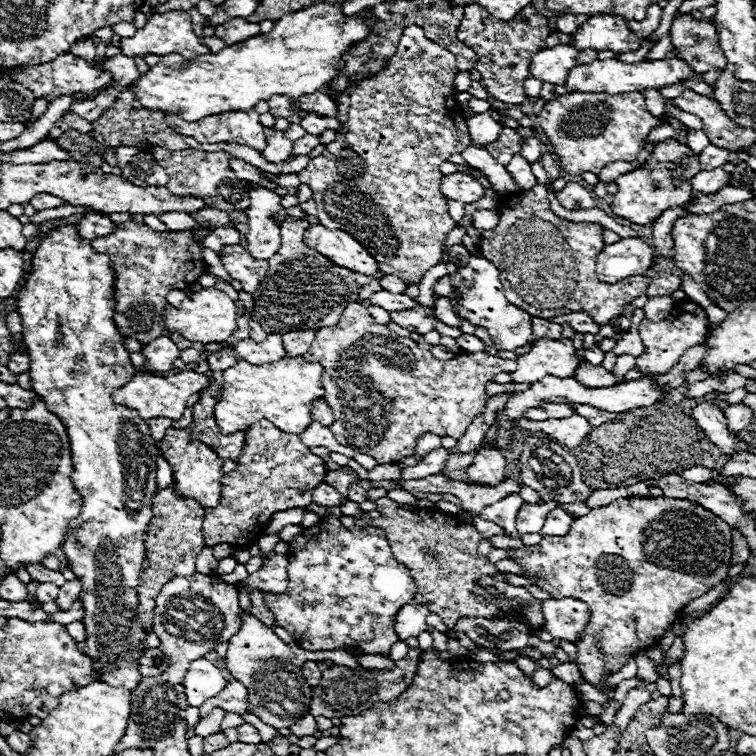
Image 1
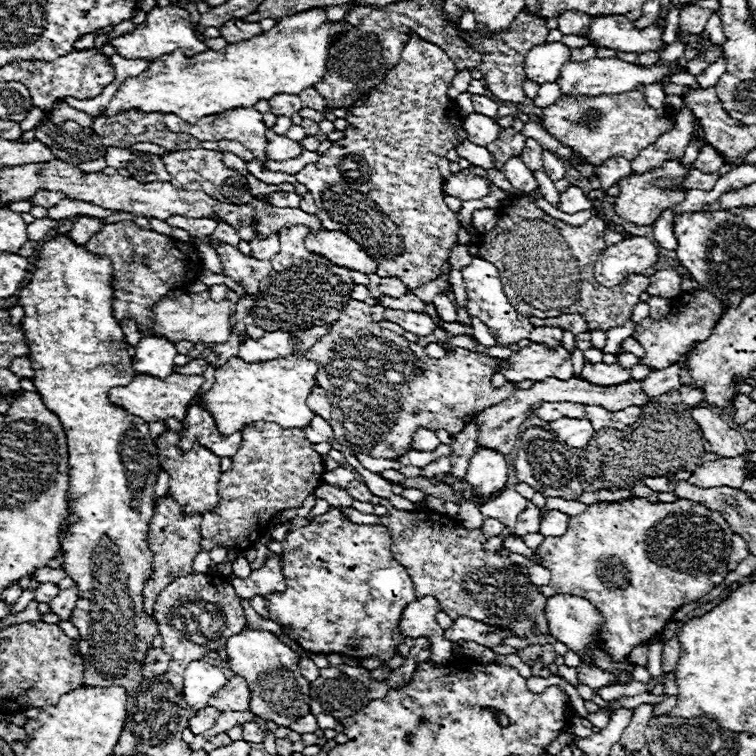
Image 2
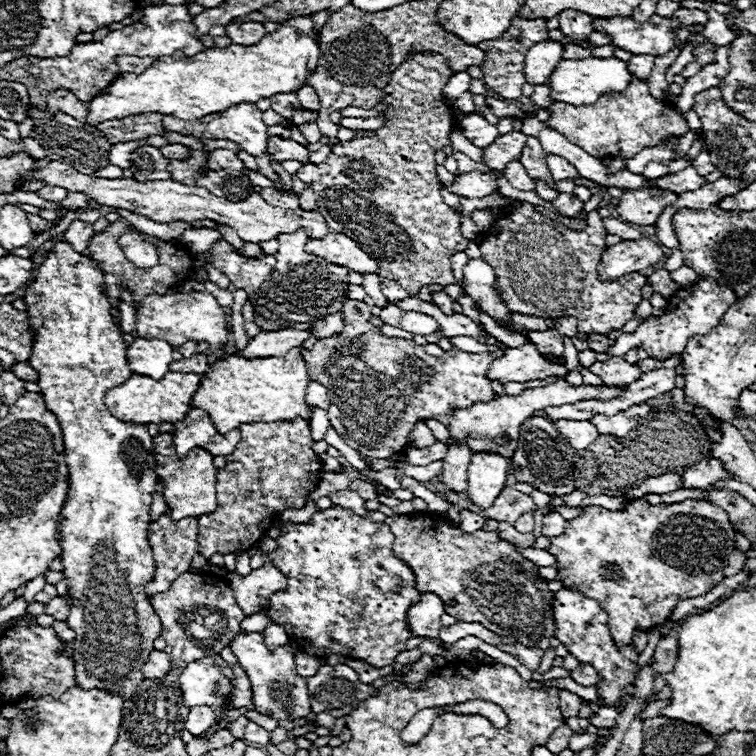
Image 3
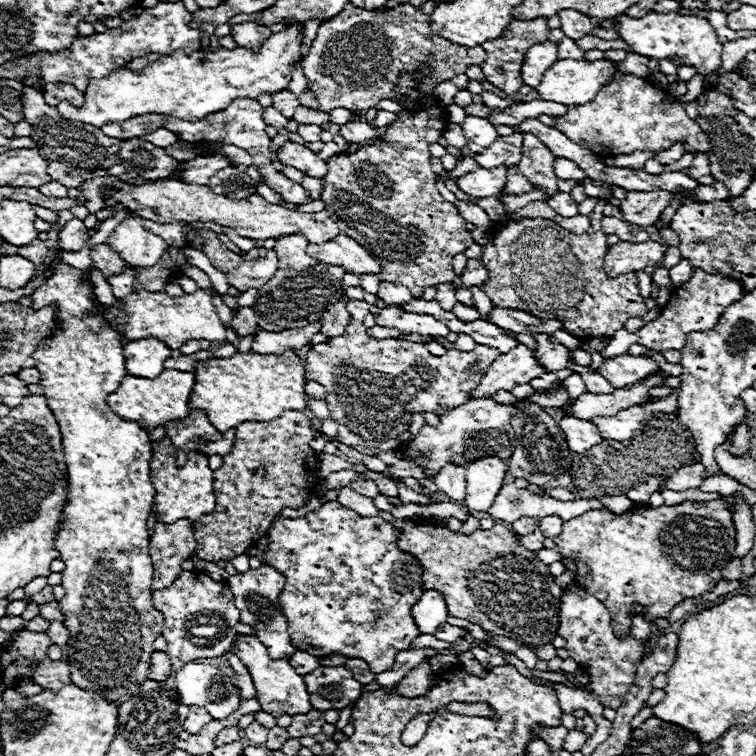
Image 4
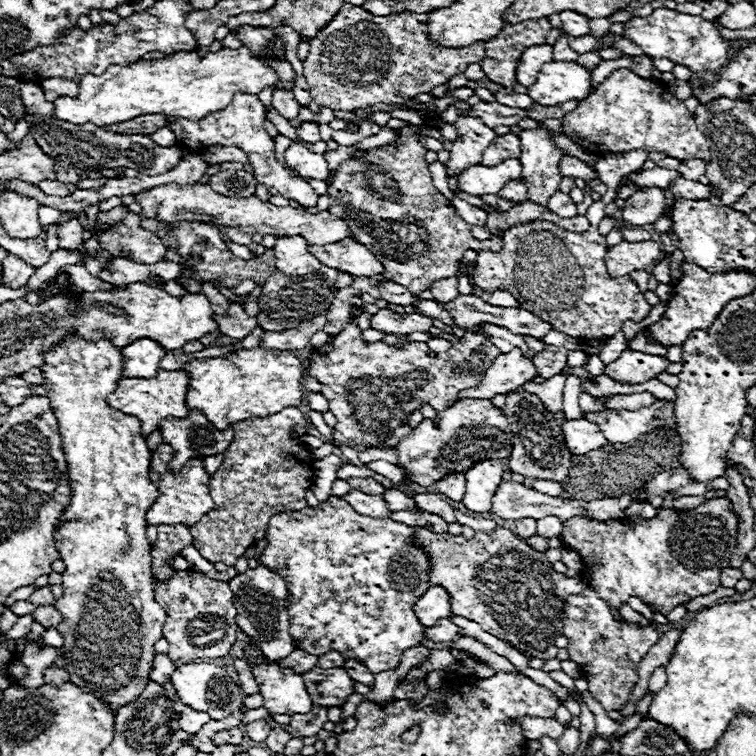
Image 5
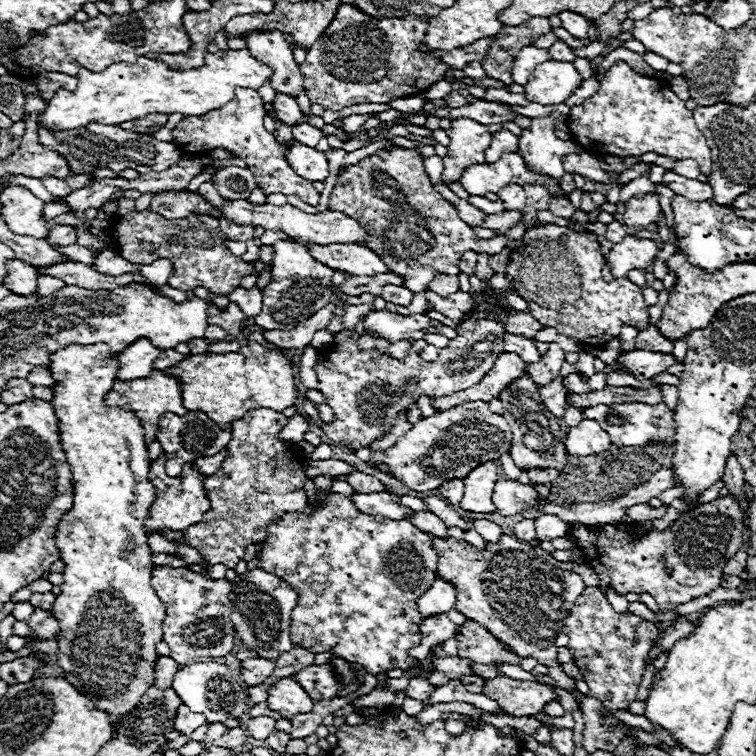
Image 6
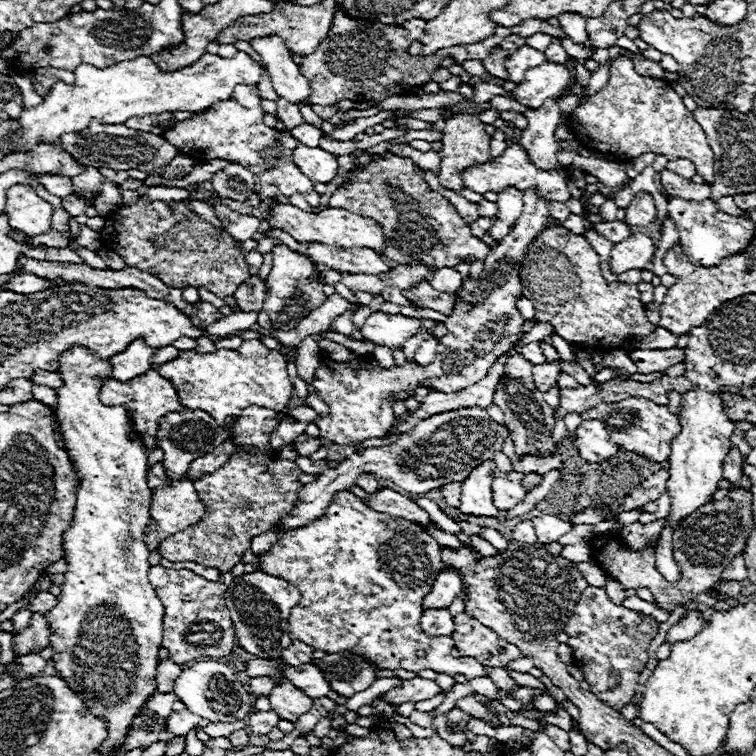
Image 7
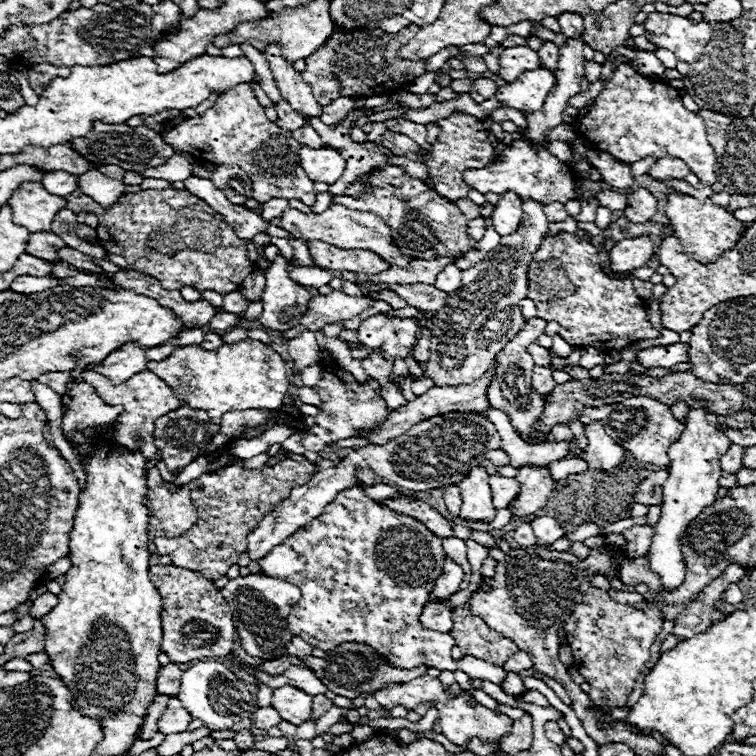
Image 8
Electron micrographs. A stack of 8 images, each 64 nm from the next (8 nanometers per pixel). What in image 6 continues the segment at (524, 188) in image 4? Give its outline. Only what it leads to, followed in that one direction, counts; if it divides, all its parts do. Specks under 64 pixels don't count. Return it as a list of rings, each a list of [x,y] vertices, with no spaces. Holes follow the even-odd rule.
[[[508,186],[508,188],[500,190],[498,198],[502,200],[504,210],[522,210],[524,202],[526,202],[524,188],[520,188],[520,186]]]

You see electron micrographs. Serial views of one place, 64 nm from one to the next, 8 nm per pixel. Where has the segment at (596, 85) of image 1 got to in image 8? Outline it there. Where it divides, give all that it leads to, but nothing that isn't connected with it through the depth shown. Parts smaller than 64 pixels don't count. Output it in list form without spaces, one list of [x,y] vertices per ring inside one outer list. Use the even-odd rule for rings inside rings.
[[[536,68],[536,72],[522,72],[518,80],[508,86],[498,88],[496,98],[514,110],[536,112],[542,108],[546,94],[556,84],[556,78],[546,68]]]

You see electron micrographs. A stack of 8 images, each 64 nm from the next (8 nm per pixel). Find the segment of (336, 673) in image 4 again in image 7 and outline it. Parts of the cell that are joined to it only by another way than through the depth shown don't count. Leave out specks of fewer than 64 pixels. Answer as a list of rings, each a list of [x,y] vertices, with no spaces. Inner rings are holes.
[[[314,664],[290,666],[284,670],[284,678],[288,678],[292,684],[296,684],[302,692],[306,692],[312,698],[322,698],[330,692],[330,684],[322,676],[320,668],[316,668]]]

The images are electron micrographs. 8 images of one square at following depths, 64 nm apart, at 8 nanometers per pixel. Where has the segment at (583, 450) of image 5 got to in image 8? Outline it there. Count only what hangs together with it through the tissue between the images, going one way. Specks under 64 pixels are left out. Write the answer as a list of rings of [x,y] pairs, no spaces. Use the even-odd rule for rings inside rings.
[[[598,420],[586,426],[586,438],[588,438],[588,448],[584,450],[582,458],[598,470],[612,470],[620,466],[626,458],[626,450],[620,448],[608,434],[606,426]]]

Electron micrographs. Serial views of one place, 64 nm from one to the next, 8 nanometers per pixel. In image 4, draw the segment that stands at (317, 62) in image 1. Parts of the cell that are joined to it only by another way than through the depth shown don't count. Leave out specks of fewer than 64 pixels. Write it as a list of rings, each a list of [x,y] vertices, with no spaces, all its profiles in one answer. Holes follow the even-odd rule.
[[[288,26],[288,30],[272,34],[260,46],[260,52],[238,46],[234,50],[218,48],[216,52],[200,50],[188,56],[182,50],[176,50],[170,56],[162,56],[156,62],[146,64],[140,72],[116,68],[100,80],[88,80],[84,104],[80,108],[62,100],[58,104],[58,114],[70,122],[86,122],[96,128],[142,114],[164,114],[196,122],[212,112],[224,110],[240,96],[258,98],[262,92],[280,92],[288,88],[292,60],[302,60],[300,36],[300,26]]]

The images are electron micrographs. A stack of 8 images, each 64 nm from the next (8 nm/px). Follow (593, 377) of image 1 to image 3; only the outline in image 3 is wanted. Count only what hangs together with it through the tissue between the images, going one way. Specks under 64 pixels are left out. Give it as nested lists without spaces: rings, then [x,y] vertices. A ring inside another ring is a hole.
[[[610,358],[606,362],[596,362],[590,366],[590,372],[600,376],[604,384],[608,386],[624,386],[632,384],[632,380],[638,380],[642,376],[642,370],[638,364],[628,364],[624,358]]]

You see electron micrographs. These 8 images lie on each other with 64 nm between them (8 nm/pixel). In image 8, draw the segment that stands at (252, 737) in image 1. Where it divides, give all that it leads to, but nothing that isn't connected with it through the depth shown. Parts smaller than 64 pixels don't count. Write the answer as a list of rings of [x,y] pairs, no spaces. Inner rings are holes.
[[[268,706],[268,708],[258,708],[254,714],[252,714],[252,722],[254,722],[254,728],[260,728],[260,730],[268,730],[272,726],[278,726],[282,722],[280,714],[276,708]]]

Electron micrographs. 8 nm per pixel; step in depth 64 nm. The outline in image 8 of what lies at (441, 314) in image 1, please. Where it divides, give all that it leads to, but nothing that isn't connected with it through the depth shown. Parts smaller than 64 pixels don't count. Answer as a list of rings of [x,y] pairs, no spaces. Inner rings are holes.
[[[448,264],[444,266],[444,270],[438,274],[434,286],[440,288],[442,292],[454,292],[456,288],[460,288],[460,268],[456,268],[456,264]]]

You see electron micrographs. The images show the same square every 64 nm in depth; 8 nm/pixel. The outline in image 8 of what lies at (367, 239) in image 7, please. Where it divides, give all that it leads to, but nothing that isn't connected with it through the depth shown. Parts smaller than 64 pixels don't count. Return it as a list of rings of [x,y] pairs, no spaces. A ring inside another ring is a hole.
[[[330,204],[322,214],[302,214],[294,208],[286,208],[282,214],[282,228],[290,234],[294,234],[300,240],[324,240],[332,246],[344,248],[344,250],[370,250],[384,260],[388,260],[390,266],[406,268],[414,260],[412,256],[404,256],[400,248],[394,244],[394,238],[390,234],[390,226],[386,224],[384,218],[372,214],[372,212],[362,212],[362,210],[350,210],[342,204]]]

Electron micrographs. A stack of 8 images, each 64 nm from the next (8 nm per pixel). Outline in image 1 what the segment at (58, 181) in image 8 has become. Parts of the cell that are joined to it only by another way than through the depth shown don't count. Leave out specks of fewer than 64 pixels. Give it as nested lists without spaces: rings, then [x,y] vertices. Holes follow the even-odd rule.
[[[36,194],[30,204],[36,208],[36,210],[46,210],[46,208],[56,208],[56,206],[62,206],[64,200],[58,198],[58,196],[52,196],[52,194]]]

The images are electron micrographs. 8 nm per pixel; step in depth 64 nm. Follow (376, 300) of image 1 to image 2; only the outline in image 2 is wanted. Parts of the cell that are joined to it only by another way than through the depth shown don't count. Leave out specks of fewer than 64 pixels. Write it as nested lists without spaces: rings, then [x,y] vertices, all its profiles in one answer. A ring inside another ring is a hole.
[[[408,292],[406,296],[402,296],[402,298],[390,298],[390,296],[382,296],[382,300],[380,300],[380,304],[384,306],[384,308],[394,308],[394,310],[406,310],[406,312],[426,312],[426,304],[420,300],[420,298],[416,298],[412,292]]]

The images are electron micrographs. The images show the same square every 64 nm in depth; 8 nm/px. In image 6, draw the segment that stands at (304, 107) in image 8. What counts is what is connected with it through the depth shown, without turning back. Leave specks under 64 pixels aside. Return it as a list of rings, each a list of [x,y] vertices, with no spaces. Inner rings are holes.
[[[262,32],[244,36],[248,50],[256,60],[272,68],[270,84],[278,94],[298,96],[304,92],[304,76],[292,58],[292,50],[280,32]]]

